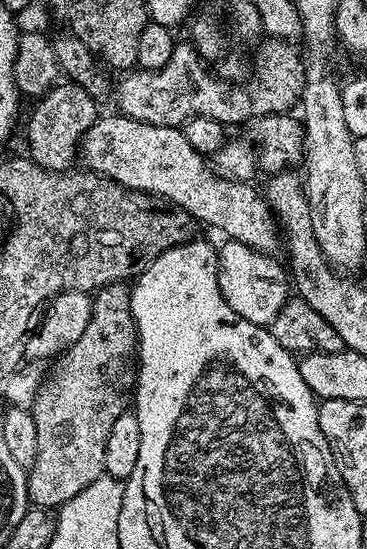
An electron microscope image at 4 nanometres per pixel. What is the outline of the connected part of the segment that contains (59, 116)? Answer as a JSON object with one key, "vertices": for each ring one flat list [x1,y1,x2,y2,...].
{"vertices":[[61,81,50,87,34,103,37,104,29,115,28,158,48,171,68,172,76,164,73,162,78,162,81,138,99,117,98,100,89,95,87,89,83,89,78,83]]}

